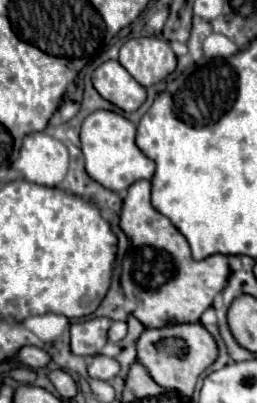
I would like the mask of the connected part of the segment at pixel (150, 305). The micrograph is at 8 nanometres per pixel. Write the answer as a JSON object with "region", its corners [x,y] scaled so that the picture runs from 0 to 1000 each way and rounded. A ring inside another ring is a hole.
{"region":[[[529,449],[498,464],[482,489],[482,509],[467,524],[467,568],[490,578],[506,613],[475,648],[475,682],[467,707],[498,747],[521,752],[514,782],[560,811],[638,811],[654,801],[770,801],[778,782],[825,757],[833,737],[872,717],[895,667],[879,633],[825,633],[786,648],[755,648],[739,633],[732,598],[716,583],[584,509],[584,449]]]}

